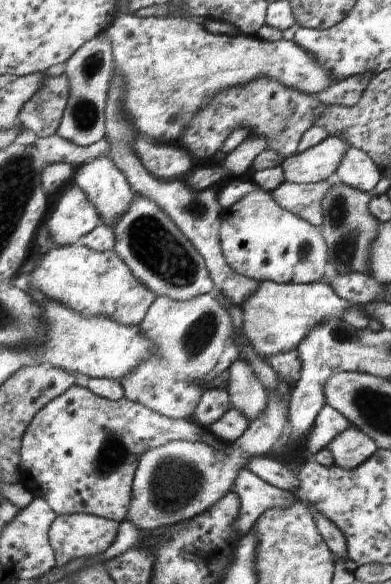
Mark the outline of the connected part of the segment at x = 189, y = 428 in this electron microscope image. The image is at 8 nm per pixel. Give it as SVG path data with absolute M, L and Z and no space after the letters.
M78 384L72 385L65 393L46 404L30 421L24 434L21 448L21 483L32 496L45 499L57 515L84 513L112 519L117 523L125 520L133 476L137 472L138 459L144 452L170 441L207 444L207 439L216 440L212 432L187 419L168 418L124 397L113 401L95 395L93 391Z

